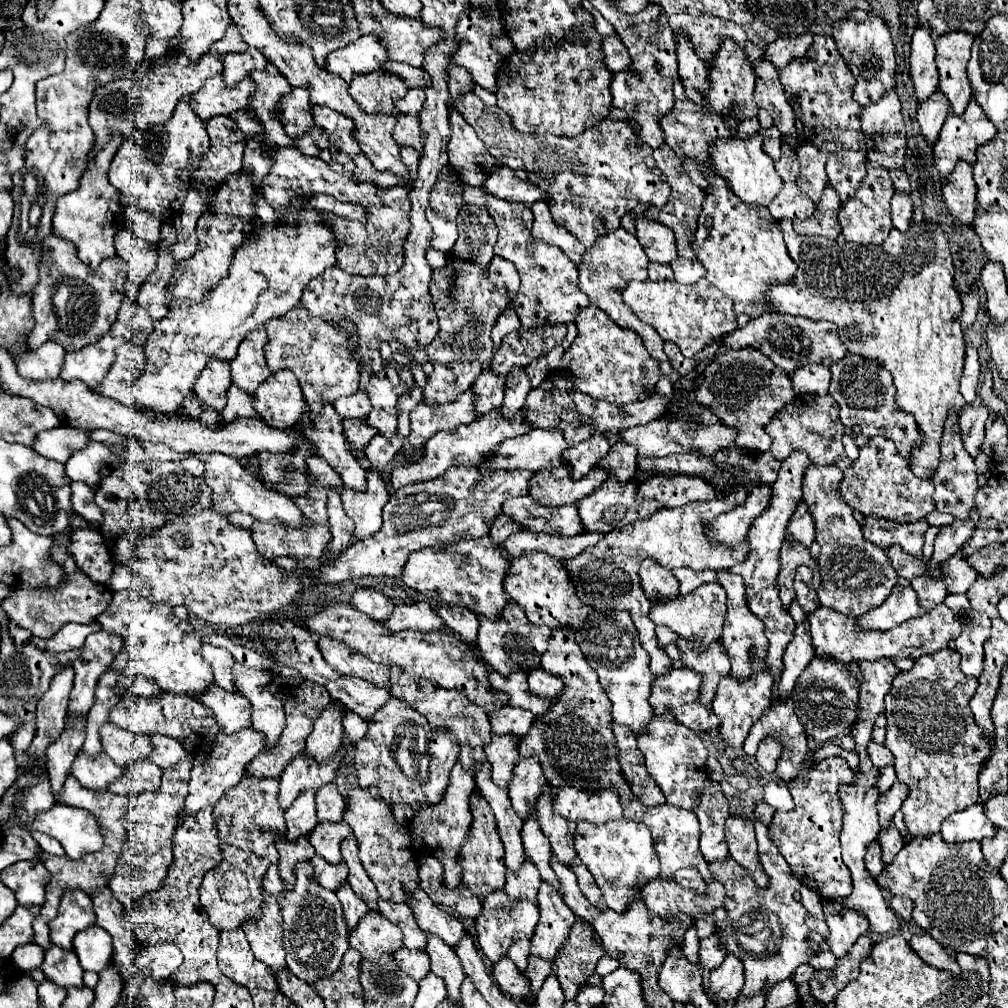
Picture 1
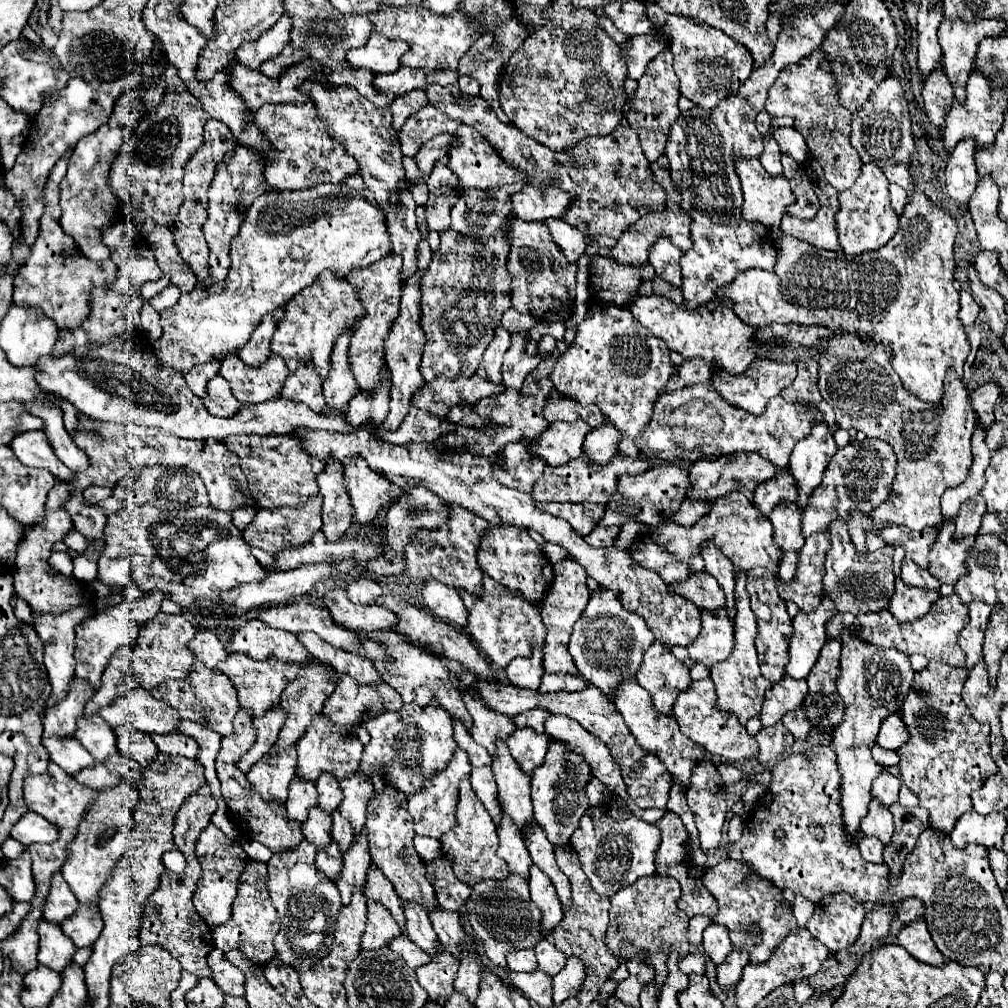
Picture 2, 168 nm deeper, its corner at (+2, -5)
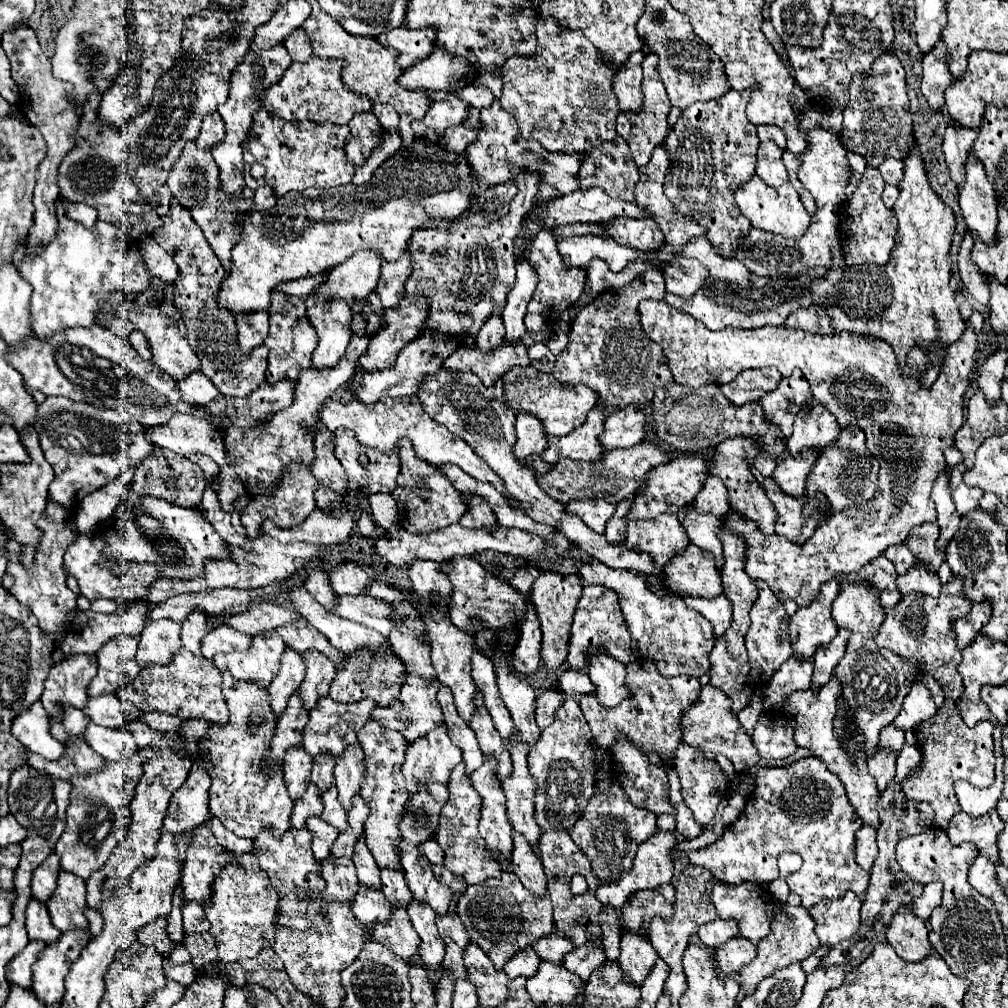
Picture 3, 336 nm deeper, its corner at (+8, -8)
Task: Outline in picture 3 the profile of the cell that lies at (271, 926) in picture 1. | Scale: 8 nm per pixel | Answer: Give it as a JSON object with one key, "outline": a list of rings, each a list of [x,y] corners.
{"outline":[[[254,854],[230,856],[220,880],[212,884],[212,906],[206,908],[210,920],[210,934],[216,940],[220,962],[230,964],[242,958],[254,958],[274,940],[274,916],[278,906],[278,894],[270,886],[266,872],[256,864]]]}

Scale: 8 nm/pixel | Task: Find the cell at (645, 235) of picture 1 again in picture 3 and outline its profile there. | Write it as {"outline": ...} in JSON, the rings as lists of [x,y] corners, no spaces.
{"outline":[[[674,256],[664,264],[662,276],[666,280],[666,290],[680,296],[680,298],[690,298],[706,280],[708,270],[692,258],[686,256]]]}

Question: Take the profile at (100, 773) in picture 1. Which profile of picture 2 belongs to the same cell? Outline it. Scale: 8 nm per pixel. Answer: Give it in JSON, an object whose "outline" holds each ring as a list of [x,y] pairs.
{"outline":[[[48,737],[42,739],[42,745],[48,749],[50,759],[60,765],[68,775],[78,773],[84,767],[94,765],[94,759],[74,737]]]}

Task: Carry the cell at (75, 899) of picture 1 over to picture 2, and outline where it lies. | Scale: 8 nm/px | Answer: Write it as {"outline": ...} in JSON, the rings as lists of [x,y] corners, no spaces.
{"outline":[[[54,873],[52,887],[44,905],[44,919],[52,923],[60,923],[66,917],[70,917],[76,911],[76,907],[78,907],[78,899],[70,891],[68,883],[60,873]]]}

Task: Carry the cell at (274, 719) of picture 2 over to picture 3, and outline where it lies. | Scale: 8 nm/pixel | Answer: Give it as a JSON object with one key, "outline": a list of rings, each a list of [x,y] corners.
{"outline":[[[284,652],[284,660],[280,664],[280,672],[276,674],[276,680],[272,680],[268,692],[270,692],[270,708],[276,718],[284,714],[284,708],[288,706],[290,696],[300,688],[300,680],[304,678],[304,664],[300,660],[298,652]]]}

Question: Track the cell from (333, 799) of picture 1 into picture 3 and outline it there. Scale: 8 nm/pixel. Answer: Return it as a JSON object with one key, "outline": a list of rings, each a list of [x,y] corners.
{"outline":[[[318,756],[314,760],[314,766],[312,766],[312,782],[318,786],[320,794],[324,794],[334,784],[332,768],[334,768],[334,760],[330,756]]]}

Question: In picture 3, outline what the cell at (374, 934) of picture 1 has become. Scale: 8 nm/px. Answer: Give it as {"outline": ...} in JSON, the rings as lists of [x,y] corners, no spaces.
{"outline":[[[360,884],[360,890],[352,904],[352,912],[364,930],[364,942],[370,942],[374,926],[390,920],[392,906],[388,904],[388,900],[384,900],[382,892],[372,892]]]}

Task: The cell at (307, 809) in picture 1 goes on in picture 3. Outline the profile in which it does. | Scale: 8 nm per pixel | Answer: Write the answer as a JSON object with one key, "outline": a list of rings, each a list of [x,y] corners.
{"outline":[[[296,746],[288,756],[284,756],[284,782],[286,792],[292,800],[298,800],[310,782],[310,770],[312,770],[312,758],[304,752],[304,748]]]}

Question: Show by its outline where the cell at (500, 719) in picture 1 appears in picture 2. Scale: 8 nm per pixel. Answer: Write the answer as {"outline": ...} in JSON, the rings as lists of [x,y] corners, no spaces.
{"outline":[[[530,709],[526,713],[520,713],[514,717],[516,727],[532,727],[536,733],[544,733],[544,721],[546,717],[552,715],[546,709]]]}

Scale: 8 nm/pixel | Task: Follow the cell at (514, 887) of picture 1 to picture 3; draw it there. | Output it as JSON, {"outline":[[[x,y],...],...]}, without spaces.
{"outline":[[[484,760],[480,770],[476,770],[470,780],[476,792],[482,796],[482,818],[480,818],[480,836],[486,840],[486,848],[490,852],[500,852],[500,860],[510,860],[514,840],[512,840],[512,824],[506,818],[506,800],[500,784],[494,778],[496,764],[492,760]]]}

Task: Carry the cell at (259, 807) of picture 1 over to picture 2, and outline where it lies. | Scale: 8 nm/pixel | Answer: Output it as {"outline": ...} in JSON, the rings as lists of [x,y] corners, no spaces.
{"outline":[[[288,749],[288,753],[278,753],[274,761],[256,761],[248,771],[248,781],[252,783],[252,789],[268,799],[280,799],[286,801],[288,797],[288,785],[294,777],[294,749]]]}

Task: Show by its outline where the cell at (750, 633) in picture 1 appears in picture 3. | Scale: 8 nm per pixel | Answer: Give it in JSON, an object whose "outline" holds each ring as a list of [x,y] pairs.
{"outline":[[[690,510],[686,520],[684,520],[684,528],[686,528],[690,542],[694,546],[698,546],[700,550],[710,552],[716,560],[716,568],[720,570],[722,564],[724,564],[722,544],[720,544],[720,538],[718,538],[720,518],[716,518],[712,514],[700,514],[700,512]]]}

